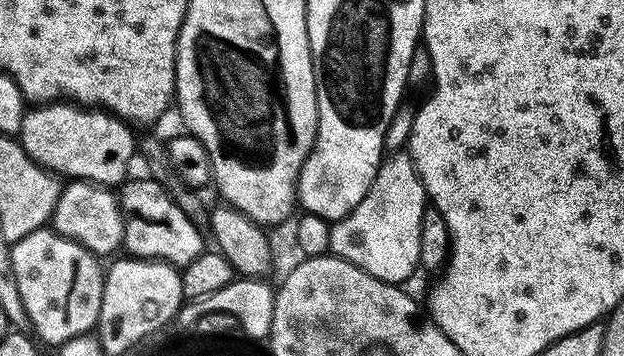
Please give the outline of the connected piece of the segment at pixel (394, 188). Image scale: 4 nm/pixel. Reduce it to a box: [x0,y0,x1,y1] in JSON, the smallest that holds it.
[330,152,429,286]

